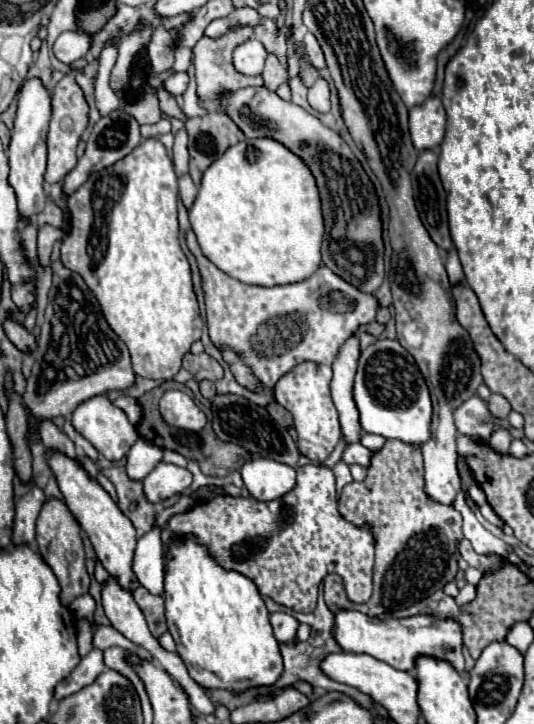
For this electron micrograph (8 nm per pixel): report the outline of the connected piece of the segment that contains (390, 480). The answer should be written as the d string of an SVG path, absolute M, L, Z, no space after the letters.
M389 439L377 453L373 453L365 481L351 483L343 489L341 499L339 499L339 513L343 519L353 523L355 527L367 527L375 539L373 595L367 603L353 605L345 595L343 579L337 575L329 575L325 577L323 585L325 585L325 603L331 607L331 611L351 609L351 611L361 611L365 615L375 617L381 613L397 611L413 603L419 603L455 579L459 571L459 557L461 557L457 547L459 547L459 539L463 539L461 515L453 505L433 503L433 499L425 495L423 457L417 447L409 447L407 443L401 443L397 439Z

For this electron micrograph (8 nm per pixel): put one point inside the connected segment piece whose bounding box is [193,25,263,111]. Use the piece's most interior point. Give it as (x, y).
(213, 58)

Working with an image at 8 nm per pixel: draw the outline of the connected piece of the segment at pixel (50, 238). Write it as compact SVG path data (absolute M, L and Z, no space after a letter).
M43 225L39 229L39 241L37 241L37 251L39 251L39 261L41 265L49 265L49 255L51 255L51 247L55 241L59 241L63 237L63 231L53 227L53 225Z

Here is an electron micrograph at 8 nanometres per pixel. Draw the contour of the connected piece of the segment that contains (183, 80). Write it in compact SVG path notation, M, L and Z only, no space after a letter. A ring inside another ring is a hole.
M175 73L175 75L171 75L171 77L167 77L165 81L163 81L163 89L167 91L167 93L171 93L171 95L181 95L185 89L187 89L187 83L189 83L189 77L187 77L187 73Z

